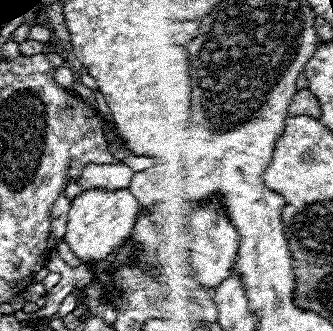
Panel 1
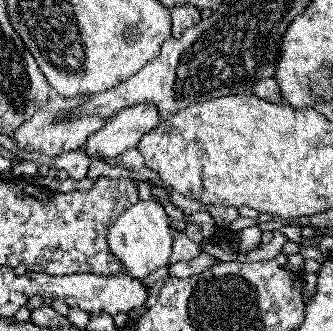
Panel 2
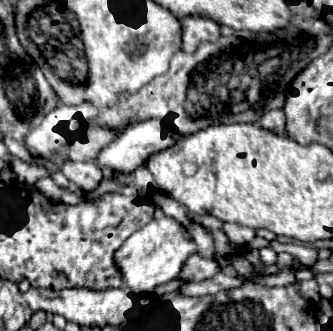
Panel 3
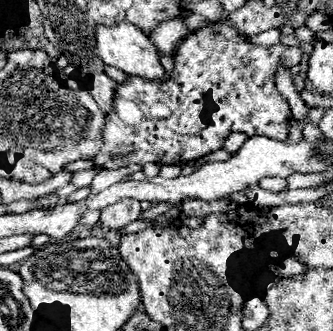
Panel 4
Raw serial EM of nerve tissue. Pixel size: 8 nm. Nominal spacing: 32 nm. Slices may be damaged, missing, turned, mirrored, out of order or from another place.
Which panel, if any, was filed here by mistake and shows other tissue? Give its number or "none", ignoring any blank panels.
4

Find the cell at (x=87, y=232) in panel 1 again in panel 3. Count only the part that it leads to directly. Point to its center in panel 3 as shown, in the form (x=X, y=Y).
(x=154, y=254)

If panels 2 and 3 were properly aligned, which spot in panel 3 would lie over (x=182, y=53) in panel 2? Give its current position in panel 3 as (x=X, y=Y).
(x=194, y=67)

